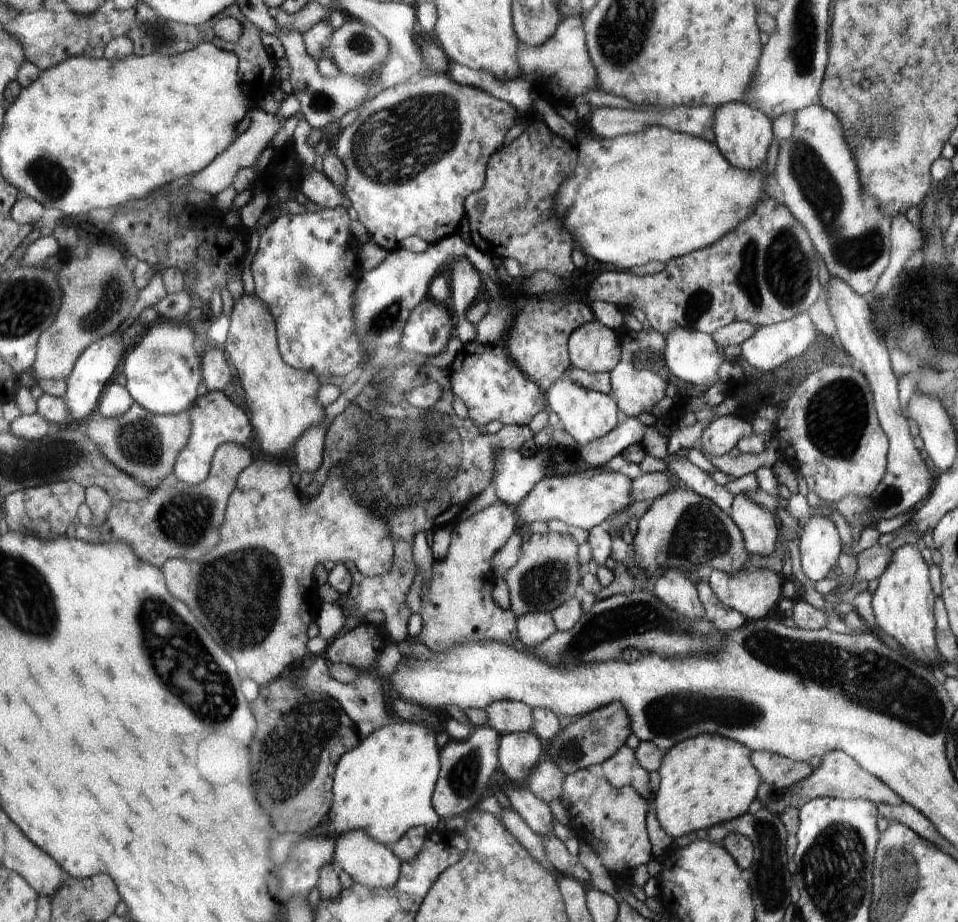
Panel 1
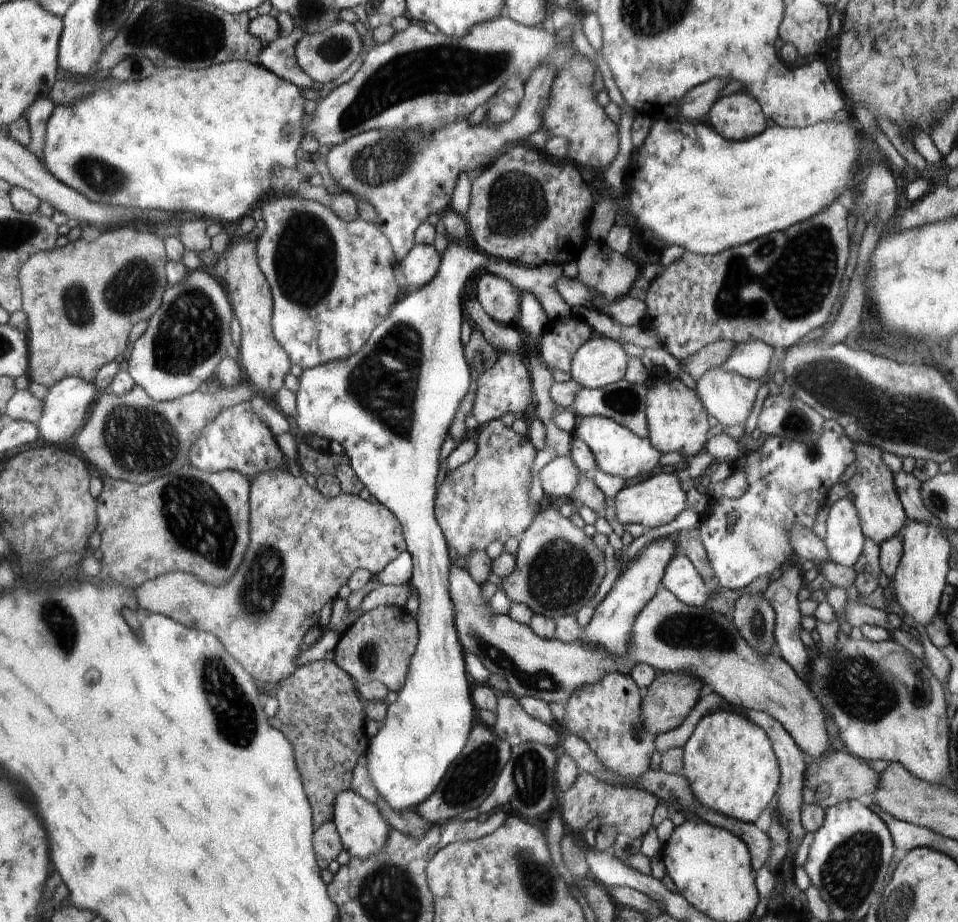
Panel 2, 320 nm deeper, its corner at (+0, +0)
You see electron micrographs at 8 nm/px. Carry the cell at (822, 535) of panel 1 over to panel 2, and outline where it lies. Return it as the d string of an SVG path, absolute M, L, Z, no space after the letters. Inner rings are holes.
M844 497L834 502L828 512L827 535L823 540L829 550L829 556L836 564L855 567L854 563L862 554L865 533L862 520L853 500Z

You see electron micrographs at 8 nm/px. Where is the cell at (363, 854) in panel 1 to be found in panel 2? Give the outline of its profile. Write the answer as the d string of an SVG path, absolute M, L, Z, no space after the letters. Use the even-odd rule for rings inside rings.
M352 789L341 792L337 796L336 814L333 821L340 840L343 842L343 848L351 855L351 858L367 859L372 855L377 855L385 846L389 836L390 826L381 815L381 811L375 802L367 801Z

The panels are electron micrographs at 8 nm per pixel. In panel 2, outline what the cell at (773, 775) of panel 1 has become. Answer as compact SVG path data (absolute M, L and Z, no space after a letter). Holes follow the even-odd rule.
M834 751L820 763L808 762L803 784L803 800L806 803L818 805L818 799L828 800L826 804L832 806L844 801L857 801L864 794L870 796L881 786L881 776L868 763L848 751Z

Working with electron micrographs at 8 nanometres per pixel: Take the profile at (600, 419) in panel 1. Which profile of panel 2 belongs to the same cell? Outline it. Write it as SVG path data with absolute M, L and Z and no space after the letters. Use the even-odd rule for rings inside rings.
M594 415L593 417L581 417L578 428L574 428L573 437L582 439L592 450L599 470L620 476L625 480L647 474L650 476L660 464L661 452L654 448L652 442L646 437L639 437L625 425L618 424L609 418Z

